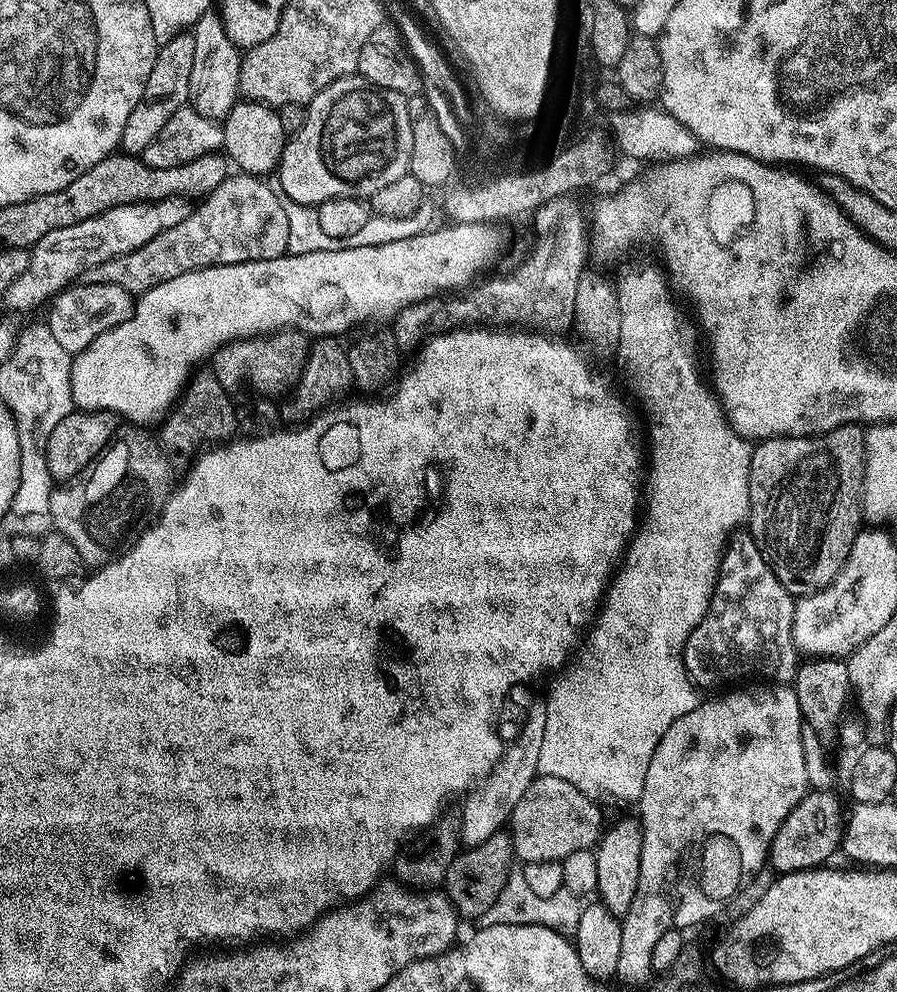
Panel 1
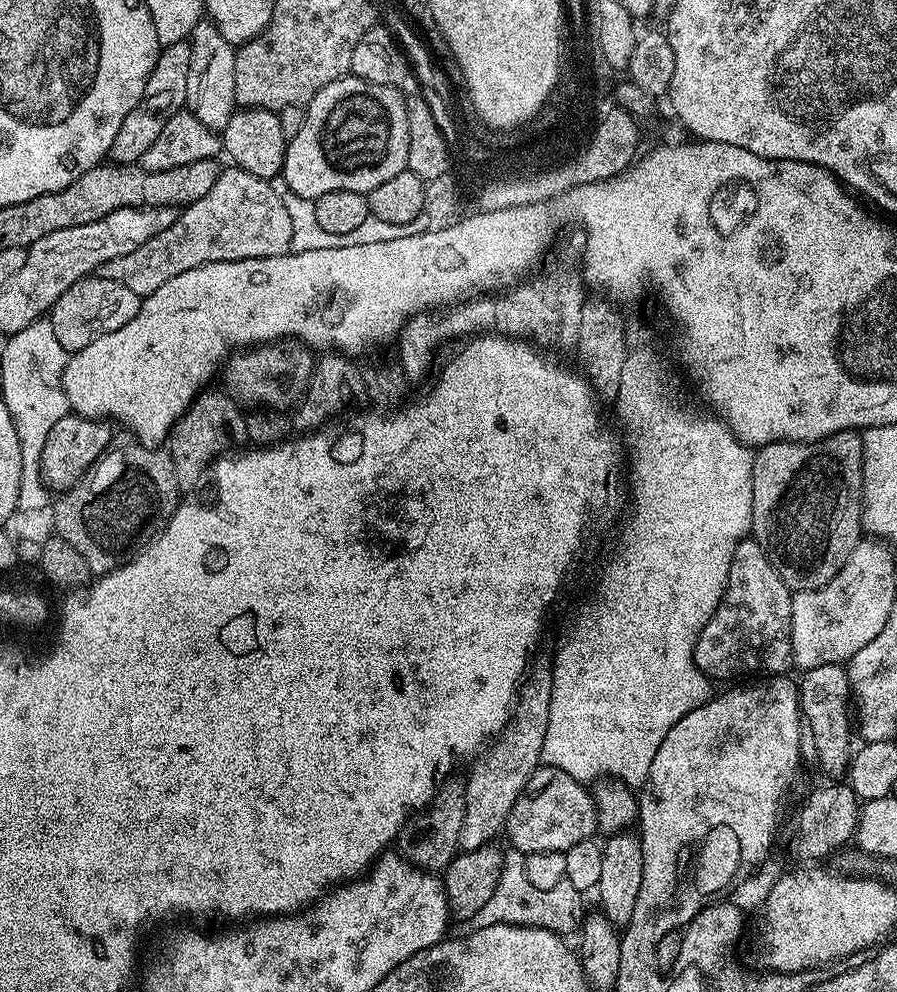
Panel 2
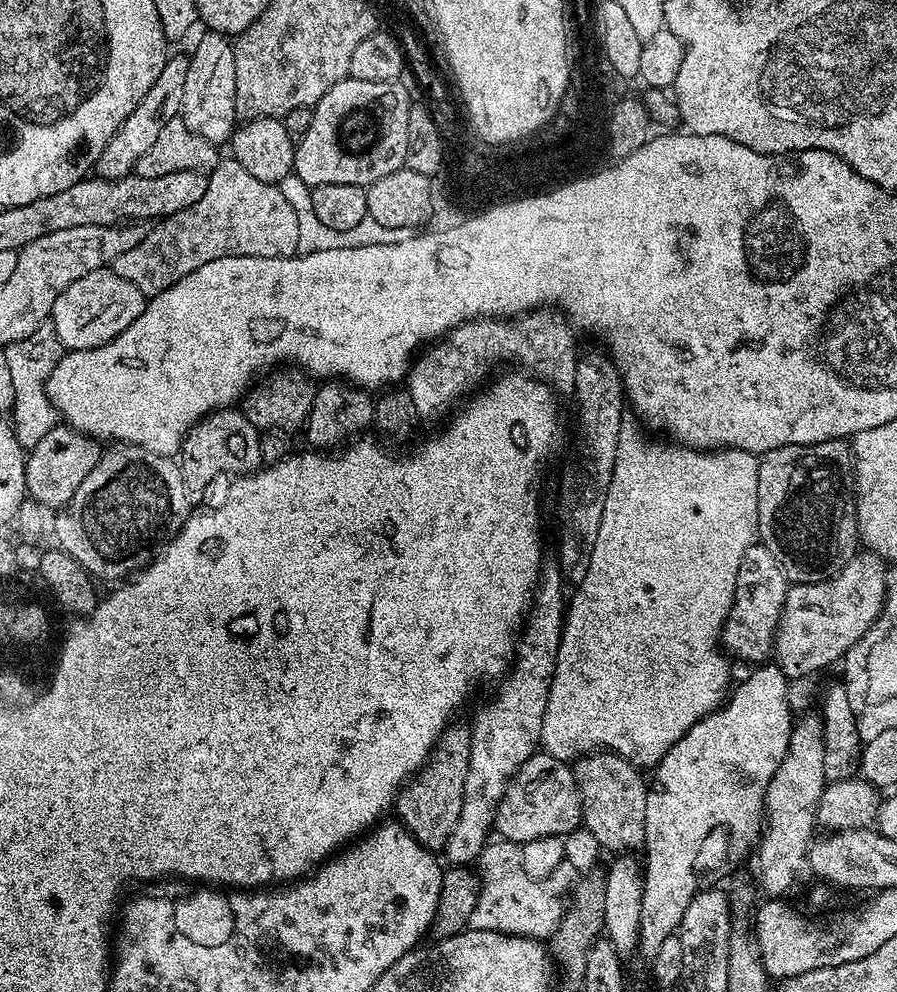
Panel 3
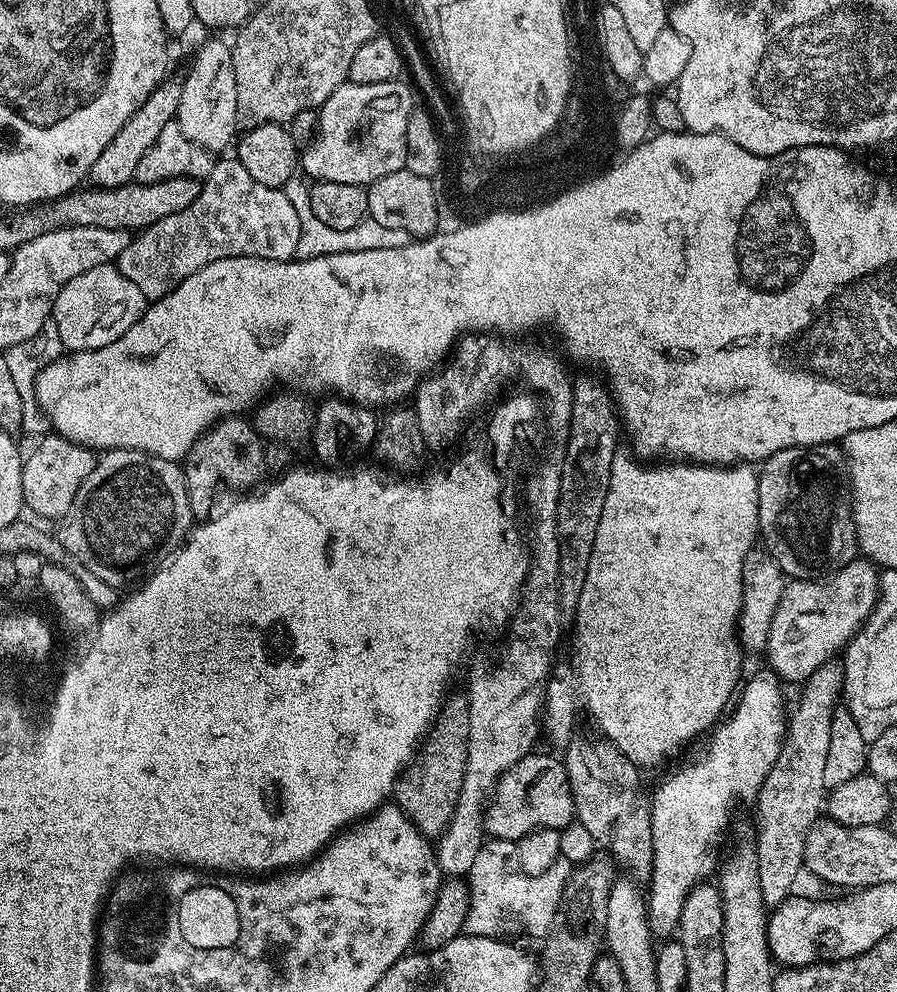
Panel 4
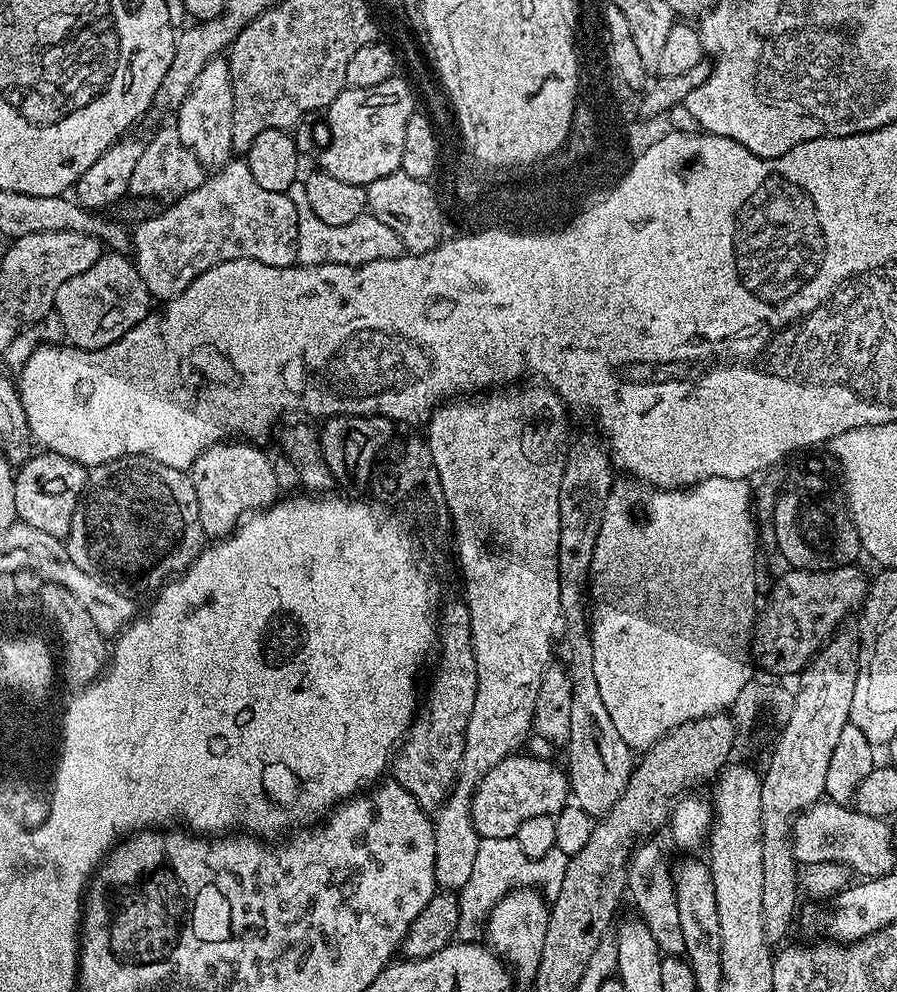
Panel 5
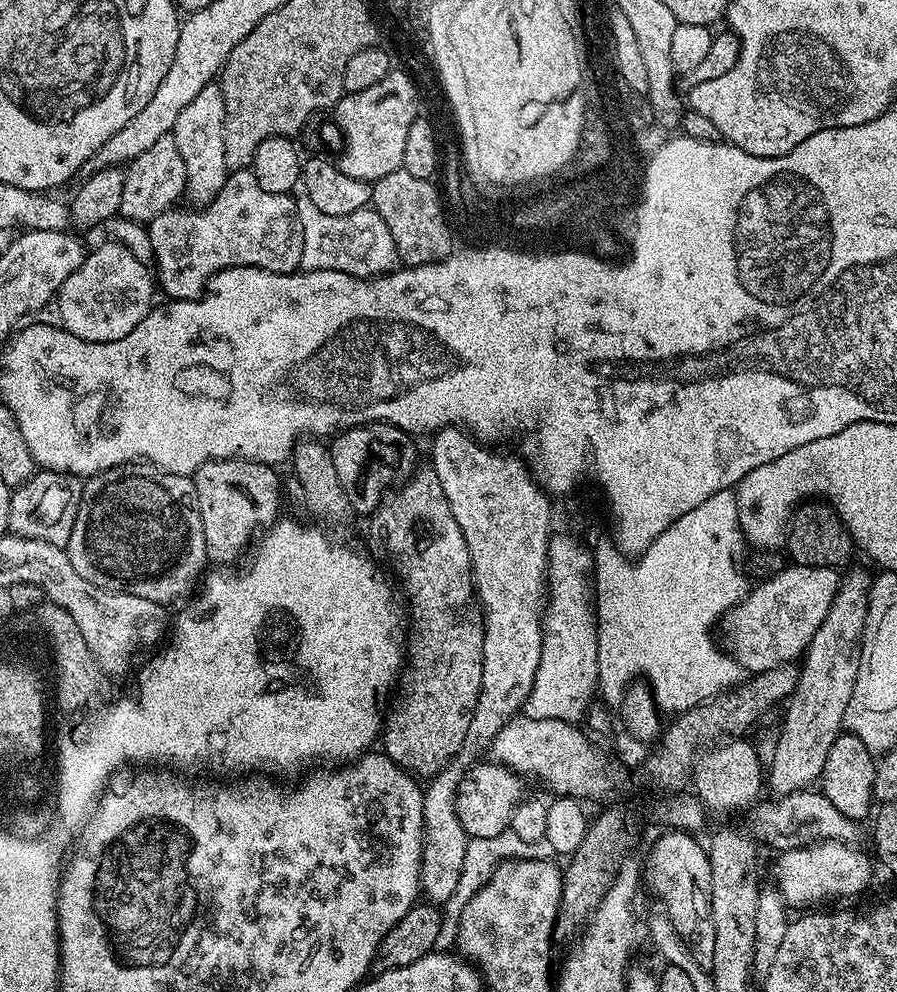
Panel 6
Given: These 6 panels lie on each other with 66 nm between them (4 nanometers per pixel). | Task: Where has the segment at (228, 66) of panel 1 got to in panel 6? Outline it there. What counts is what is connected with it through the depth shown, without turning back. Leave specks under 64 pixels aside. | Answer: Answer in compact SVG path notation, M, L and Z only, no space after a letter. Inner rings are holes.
M213 82L205 86L202 94L198 94L198 98L194 98L194 102L190 102L190 106L182 110L182 114L178 114L178 122L170 133L176 140L178 154L182 154L182 162L186 166L187 199L196 200L192 202L200 206L215 198L230 175L224 153L225 118L226 110L220 96L220 85Z

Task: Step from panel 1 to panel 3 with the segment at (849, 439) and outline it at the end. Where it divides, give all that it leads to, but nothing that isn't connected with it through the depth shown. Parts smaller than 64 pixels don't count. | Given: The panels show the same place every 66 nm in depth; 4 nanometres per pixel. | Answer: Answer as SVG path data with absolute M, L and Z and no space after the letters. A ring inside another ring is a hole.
M847 439L791 444L759 457L759 543L774 554L792 584L817 584L836 576L858 551L856 478Z

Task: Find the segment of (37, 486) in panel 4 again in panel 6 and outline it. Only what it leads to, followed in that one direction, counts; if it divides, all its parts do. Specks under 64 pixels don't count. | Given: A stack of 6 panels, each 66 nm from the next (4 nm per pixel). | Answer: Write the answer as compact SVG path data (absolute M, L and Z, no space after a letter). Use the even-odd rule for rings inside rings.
M37 470L26 483L12 492L8 526L13 536L38 538L38 542L50 542L64 548L70 542L70 530L80 509L80 494L84 490L84 480L69 472L49 472Z

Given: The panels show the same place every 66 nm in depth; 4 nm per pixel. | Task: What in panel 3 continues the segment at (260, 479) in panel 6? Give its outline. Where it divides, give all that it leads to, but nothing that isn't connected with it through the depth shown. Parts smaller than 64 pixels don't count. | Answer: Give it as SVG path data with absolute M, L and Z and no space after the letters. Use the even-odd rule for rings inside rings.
M229 406L211 412L208 416L198 421L186 434L178 453L178 463L182 474L182 486L186 490L189 501L196 502L204 496L204 488L212 484L212 480L219 478L223 472L229 472L229 477L239 478L247 476L249 472L257 471L261 467L264 455L260 449L261 429L255 428L248 417L244 415L239 407Z

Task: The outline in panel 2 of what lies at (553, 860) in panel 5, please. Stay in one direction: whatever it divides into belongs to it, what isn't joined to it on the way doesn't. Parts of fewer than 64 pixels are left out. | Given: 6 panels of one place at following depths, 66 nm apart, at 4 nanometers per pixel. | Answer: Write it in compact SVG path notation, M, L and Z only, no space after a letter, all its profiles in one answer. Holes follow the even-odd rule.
M515 850L504 852L503 873L500 875L498 886L490 900L482 906L482 910L475 916L473 923L476 928L494 925L518 925L521 928L546 928L557 934L575 931L574 913L578 910L580 893L566 877L562 878L554 888L540 891L534 888L526 876L525 853Z

